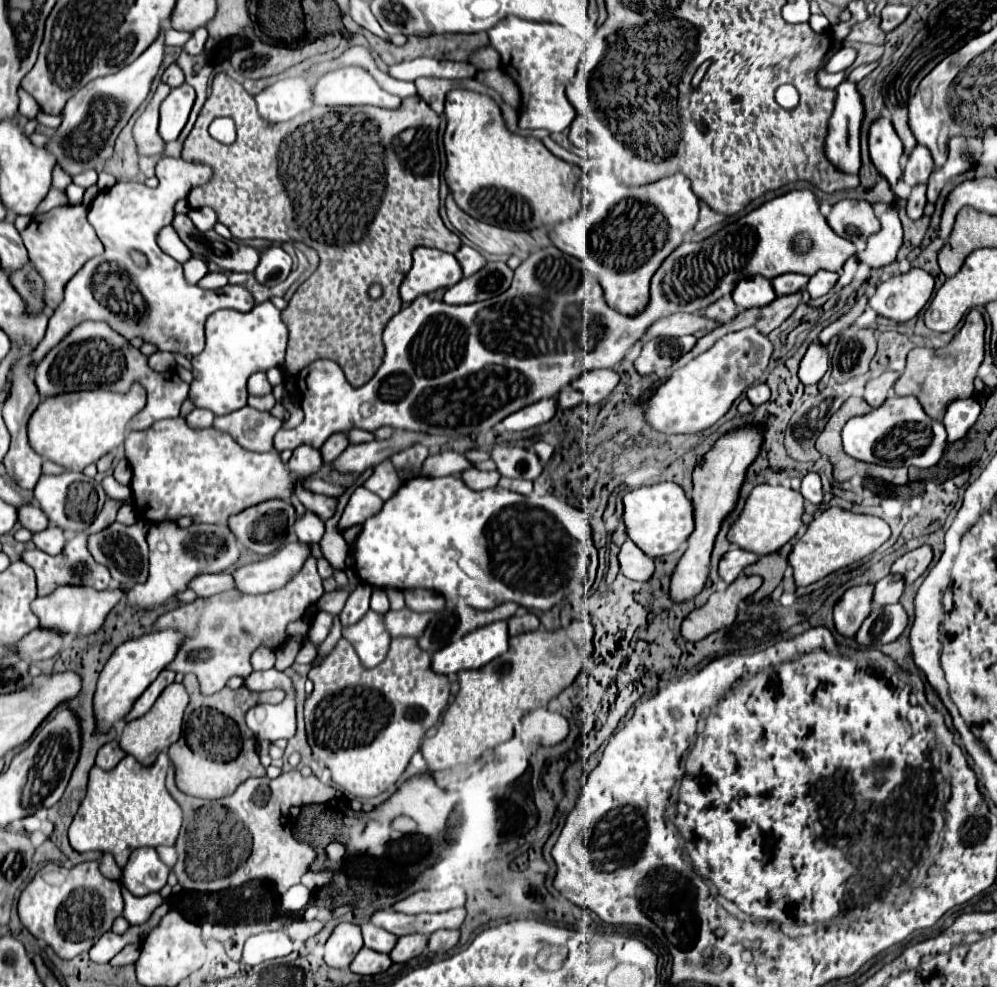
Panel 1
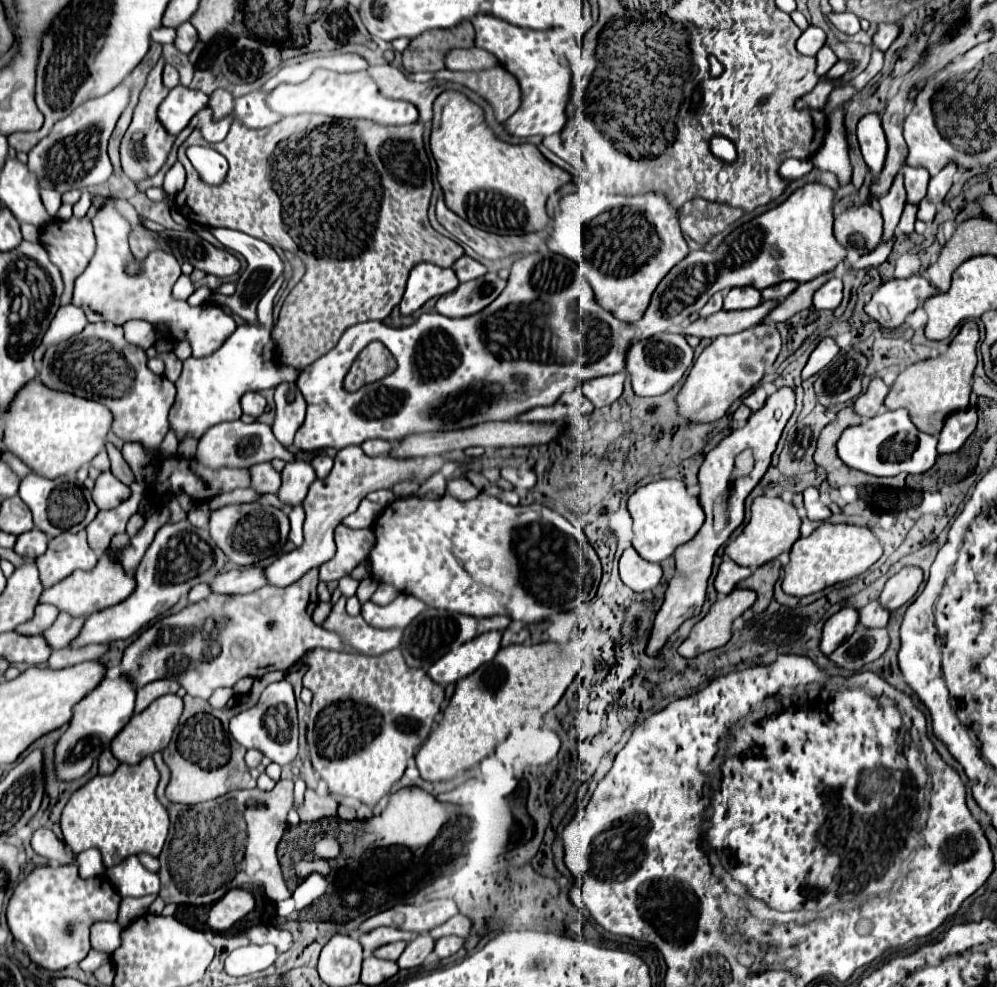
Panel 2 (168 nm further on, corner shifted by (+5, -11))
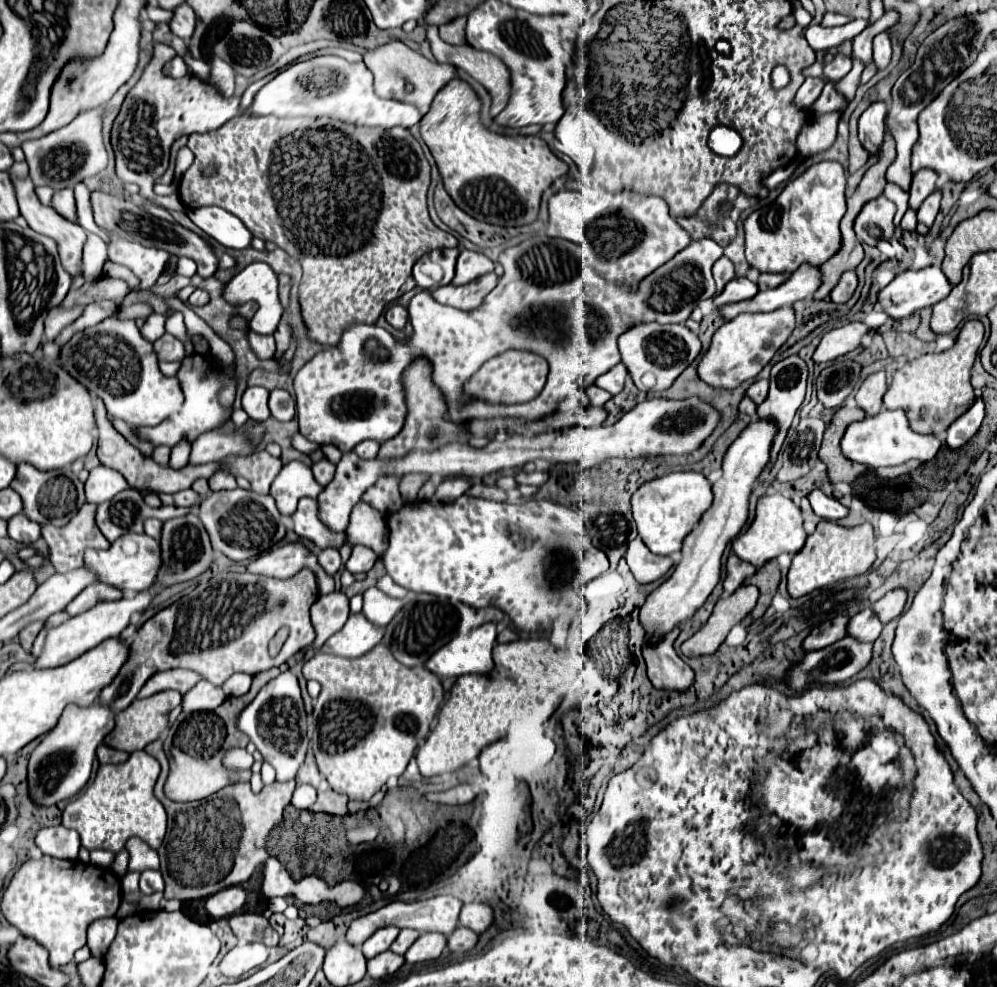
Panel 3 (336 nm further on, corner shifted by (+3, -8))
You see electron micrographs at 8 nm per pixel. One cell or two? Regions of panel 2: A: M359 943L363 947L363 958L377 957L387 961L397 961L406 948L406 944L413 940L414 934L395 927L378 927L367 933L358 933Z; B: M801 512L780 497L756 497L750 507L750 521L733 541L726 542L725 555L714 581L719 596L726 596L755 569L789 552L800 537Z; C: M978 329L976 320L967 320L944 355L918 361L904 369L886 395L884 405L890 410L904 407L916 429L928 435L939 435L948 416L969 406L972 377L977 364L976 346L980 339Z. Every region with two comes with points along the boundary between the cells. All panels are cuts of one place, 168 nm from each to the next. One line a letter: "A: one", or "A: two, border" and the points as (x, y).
A: two, border (406, 943), (403, 940), (388, 942), (375, 947), (372, 950), (372, 954)
B: two, border (725, 553), (737, 564), (747, 566), (752, 571)
C: one

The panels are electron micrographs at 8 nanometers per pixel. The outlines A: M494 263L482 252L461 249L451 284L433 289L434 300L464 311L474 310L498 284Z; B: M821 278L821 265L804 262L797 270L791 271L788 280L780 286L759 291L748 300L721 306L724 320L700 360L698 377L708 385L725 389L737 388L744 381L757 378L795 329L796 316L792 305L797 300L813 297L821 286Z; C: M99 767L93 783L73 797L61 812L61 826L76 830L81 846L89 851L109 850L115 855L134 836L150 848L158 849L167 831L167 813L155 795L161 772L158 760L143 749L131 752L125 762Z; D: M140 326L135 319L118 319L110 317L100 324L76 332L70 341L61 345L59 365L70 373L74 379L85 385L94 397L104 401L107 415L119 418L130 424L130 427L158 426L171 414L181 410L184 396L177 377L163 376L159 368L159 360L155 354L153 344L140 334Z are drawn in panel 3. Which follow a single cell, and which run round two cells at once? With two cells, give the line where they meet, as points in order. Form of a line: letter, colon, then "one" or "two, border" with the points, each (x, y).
A: two, border (493, 271), (480, 275), (466, 283), (451, 284)
B: two, border (791, 306), (781, 305), (767, 311), (744, 311), (736, 317), (724, 320)
C: one
D: one

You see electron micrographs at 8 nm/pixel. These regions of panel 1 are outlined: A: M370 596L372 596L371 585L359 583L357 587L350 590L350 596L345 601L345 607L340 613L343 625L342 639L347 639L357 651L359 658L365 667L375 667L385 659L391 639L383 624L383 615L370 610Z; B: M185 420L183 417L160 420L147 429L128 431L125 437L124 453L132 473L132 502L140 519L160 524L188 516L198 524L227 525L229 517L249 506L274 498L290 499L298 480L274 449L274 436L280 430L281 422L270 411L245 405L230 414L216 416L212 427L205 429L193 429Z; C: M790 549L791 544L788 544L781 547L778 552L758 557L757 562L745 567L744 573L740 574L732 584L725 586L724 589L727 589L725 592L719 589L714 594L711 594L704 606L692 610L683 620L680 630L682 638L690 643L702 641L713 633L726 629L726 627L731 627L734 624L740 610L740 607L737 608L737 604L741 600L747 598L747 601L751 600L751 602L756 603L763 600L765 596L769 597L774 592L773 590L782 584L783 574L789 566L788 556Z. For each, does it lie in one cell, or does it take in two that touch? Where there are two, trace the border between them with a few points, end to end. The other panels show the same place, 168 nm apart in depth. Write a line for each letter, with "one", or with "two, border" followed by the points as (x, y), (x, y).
A: two, border (369, 608), (357, 621), (343, 626)
B: two, border (212, 427), (228, 433), (246, 449), (261, 452), (274, 449)
C: two, border (744, 572), (746, 575), (756, 574), (761, 579), (761, 584), (751, 595), (751, 599)

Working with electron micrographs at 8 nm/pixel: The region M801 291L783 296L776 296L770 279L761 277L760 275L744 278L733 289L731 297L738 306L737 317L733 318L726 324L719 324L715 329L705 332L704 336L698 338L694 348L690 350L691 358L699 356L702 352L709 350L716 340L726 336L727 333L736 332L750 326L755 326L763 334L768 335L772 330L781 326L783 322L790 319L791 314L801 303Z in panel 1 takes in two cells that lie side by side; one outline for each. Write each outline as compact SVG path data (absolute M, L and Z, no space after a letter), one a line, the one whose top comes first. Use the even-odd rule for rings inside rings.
M760 275L744 278L731 293L739 310L768 306L775 300L776 294L770 279Z
M801 291L783 296L776 296L768 306L746 308L738 311L737 317L726 324L719 324L715 329L705 332L698 338L694 348L690 350L691 358L709 350L716 340L727 333L736 332L750 326L755 326L763 334L768 335L772 330L790 319L791 314L801 303Z

